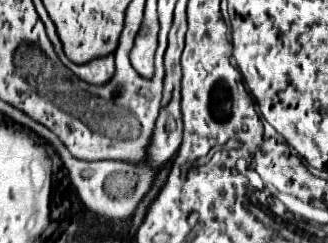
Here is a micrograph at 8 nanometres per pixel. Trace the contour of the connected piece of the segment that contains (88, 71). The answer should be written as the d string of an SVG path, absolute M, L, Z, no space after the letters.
M51 30L51 32L47 32L47 36L49 36L49 40L53 42L55 52L59 54L61 62L63 62L71 72L75 72L81 80L85 80L85 82L89 82L89 84L105 84L105 74L113 74L113 54L95 58L95 60L91 60L91 62L87 62L87 64L73 64L73 62L65 56L57 32Z

